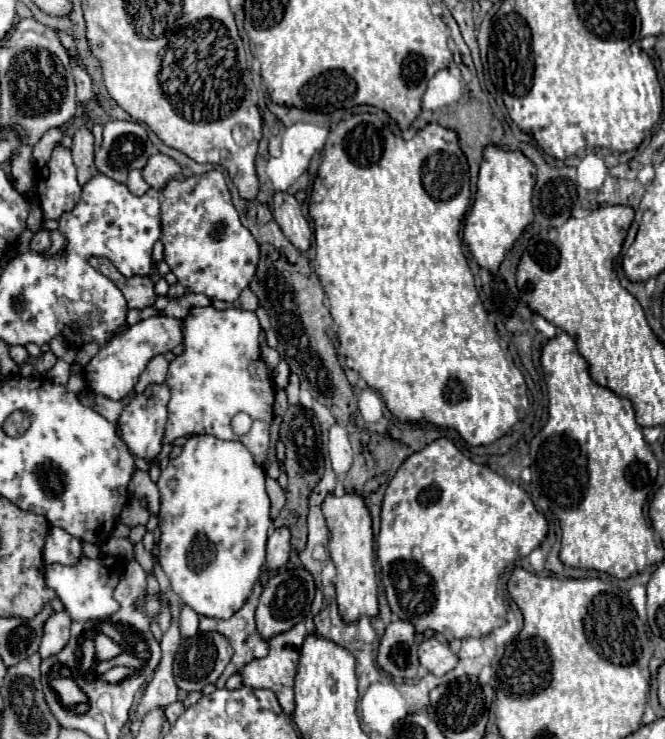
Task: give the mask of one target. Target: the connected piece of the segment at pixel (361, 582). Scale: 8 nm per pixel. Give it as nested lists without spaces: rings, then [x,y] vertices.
[[[348,491],[342,497],[328,493],[322,503],[322,513],[330,529],[328,551],[336,567],[336,601],[340,615],[346,621],[356,621],[362,615],[374,617],[378,613],[378,583],[374,571],[374,533],[372,517],[364,503],[364,497],[356,491]]]

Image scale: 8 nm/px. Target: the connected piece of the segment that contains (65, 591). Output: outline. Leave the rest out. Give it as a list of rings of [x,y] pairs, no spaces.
[[[82,557],[78,565],[66,567],[60,563],[46,567],[46,581],[48,587],[52,587],[58,595],[58,599],[64,603],[64,609],[72,617],[72,621],[90,621],[90,619],[108,619],[112,613],[116,613],[118,603],[112,597],[112,591],[118,583],[120,575],[118,571],[108,565],[104,559],[88,559]]]

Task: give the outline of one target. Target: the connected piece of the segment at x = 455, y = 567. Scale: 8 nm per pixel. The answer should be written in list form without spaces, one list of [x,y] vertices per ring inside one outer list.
[[[440,437],[436,441],[432,441],[430,445],[426,445],[422,451],[410,455],[402,465],[400,469],[396,471],[394,479],[390,481],[386,493],[384,493],[384,501],[382,501],[382,525],[380,525],[380,535],[378,535],[378,549],[376,549],[376,555],[378,555],[378,563],[382,567],[382,573],[380,573],[380,579],[384,583],[384,589],[386,589],[386,599],[390,603],[390,609],[396,617],[404,619],[404,621],[410,621],[418,633],[424,633],[426,629],[432,629],[436,633],[442,633],[448,641],[452,639],[466,639],[466,637],[484,637],[488,635],[490,631],[494,631],[496,627],[504,625],[506,623],[506,609],[504,609],[504,603],[500,599],[500,595],[496,593],[496,585],[498,585],[498,577],[500,577],[500,571],[520,559],[520,557],[526,557],[534,547],[540,545],[540,541],[546,537],[548,533],[548,521],[544,519],[544,515],[540,515],[530,499],[530,495],[516,483],[508,481],[506,477],[494,473],[488,465],[478,465],[478,463],[472,463],[466,455],[462,455],[452,441],[448,441],[446,437]]]

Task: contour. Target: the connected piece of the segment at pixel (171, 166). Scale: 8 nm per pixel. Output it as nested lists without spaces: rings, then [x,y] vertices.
[[[156,153],[156,155],[152,155],[152,157],[148,159],[146,167],[142,169],[142,175],[144,175],[144,179],[146,179],[146,183],[148,183],[150,187],[154,187],[154,189],[160,191],[160,189],[168,183],[168,179],[182,177],[182,169],[180,169],[180,165],[178,165],[174,159],[170,159],[168,155]]]

